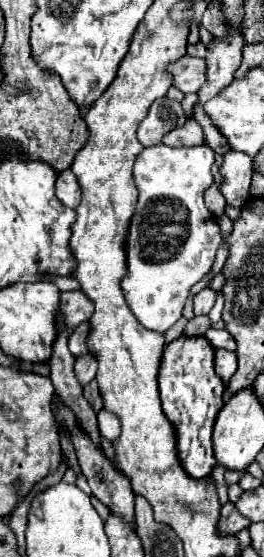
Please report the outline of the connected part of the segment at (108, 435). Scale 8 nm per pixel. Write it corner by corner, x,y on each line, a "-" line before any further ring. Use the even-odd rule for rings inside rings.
101,410
97,414
98,428
100,434
109,442
116,440
121,433
121,424
115,414
111,414
106,410

